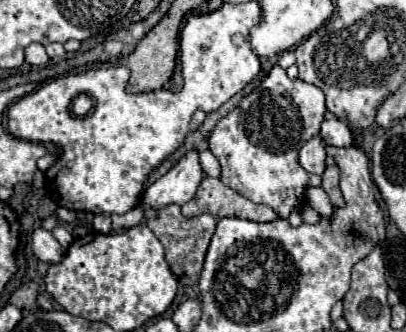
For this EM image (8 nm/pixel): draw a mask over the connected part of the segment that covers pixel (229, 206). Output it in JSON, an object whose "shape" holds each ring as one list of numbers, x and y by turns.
{"shape":[[206,176,196,192,196,196,182,206,182,214,192,218,200,214,212,214,218,218,236,216,252,222,272,222,276,220,276,212,264,204,256,204,232,188,224,186,220,178]]}

